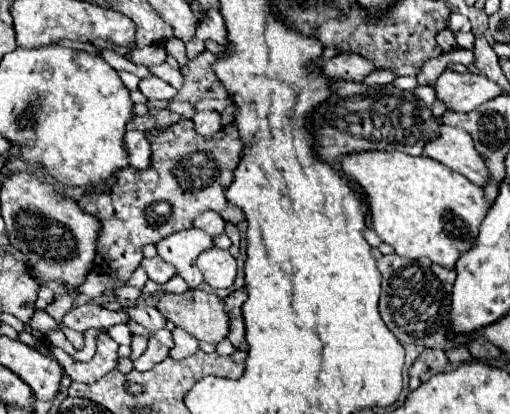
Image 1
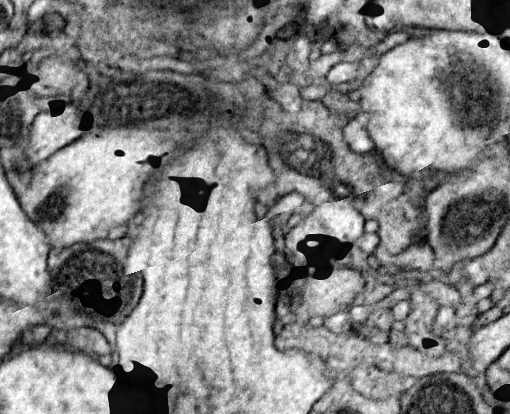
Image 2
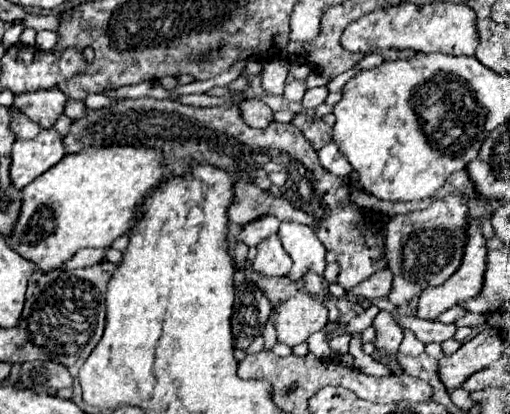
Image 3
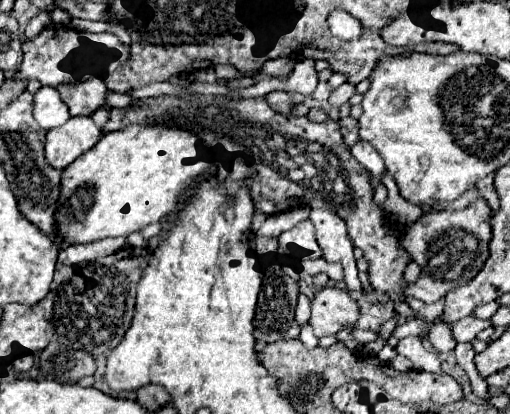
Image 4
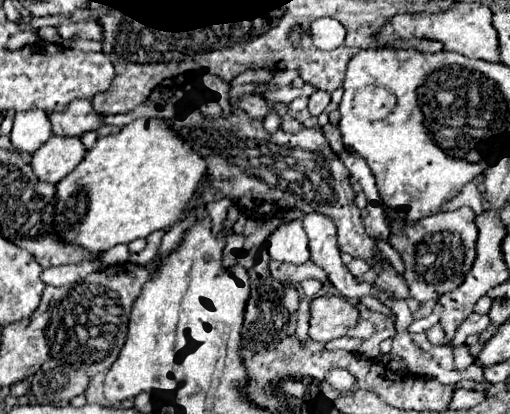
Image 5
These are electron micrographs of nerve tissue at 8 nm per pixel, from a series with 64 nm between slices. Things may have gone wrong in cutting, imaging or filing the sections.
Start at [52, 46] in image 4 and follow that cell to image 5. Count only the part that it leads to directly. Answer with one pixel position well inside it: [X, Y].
[41, 76]

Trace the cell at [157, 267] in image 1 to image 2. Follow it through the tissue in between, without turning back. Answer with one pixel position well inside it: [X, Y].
[369, 243]

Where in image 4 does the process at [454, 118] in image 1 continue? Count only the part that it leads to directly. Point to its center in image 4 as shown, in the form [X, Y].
[20, 144]

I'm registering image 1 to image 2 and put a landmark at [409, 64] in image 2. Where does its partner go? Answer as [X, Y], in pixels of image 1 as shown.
[92, 82]

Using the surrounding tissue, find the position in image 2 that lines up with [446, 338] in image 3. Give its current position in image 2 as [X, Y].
[483, 310]

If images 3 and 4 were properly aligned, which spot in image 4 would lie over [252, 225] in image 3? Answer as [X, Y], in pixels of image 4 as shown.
[281, 218]

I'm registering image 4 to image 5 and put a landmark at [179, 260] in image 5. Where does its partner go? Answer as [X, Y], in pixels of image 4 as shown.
[190, 246]

